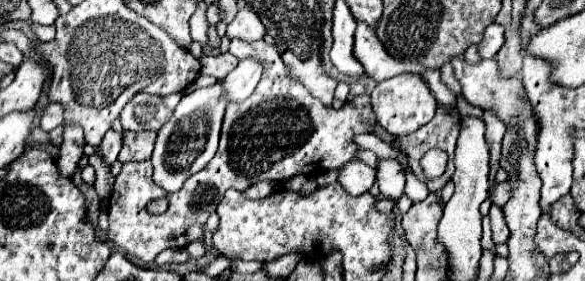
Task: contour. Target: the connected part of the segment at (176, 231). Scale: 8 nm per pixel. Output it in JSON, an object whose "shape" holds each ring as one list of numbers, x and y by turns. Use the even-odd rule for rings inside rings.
{"shape":[[233,39,229,45,229,53,233,53,237,59,259,59,263,65,263,75,253,91,253,95,241,103,229,103,225,109,225,119,221,127,221,143,215,153,215,157,185,181,185,185,177,193,165,193,159,185,153,183,151,179,151,161,139,161,139,163,125,163,121,173,115,179,113,193,109,197,109,241,123,253,129,253,131,257,141,259,143,263,153,263,153,259,163,251,163,249,181,249,197,239,203,237,203,225,207,223,209,215,215,213,217,203,225,195,227,189,237,189,245,191,257,181,285,181,295,175,307,175,311,171,311,165,317,165,321,169,339,169,347,161,355,159,357,145,353,143,353,137,357,133,369,133,375,125,375,113,371,109,371,101,367,95,361,95,353,99,351,103,343,105,341,109,333,109,317,97,313,97,299,81,293,81,285,73,285,65,281,61,281,55,277,53,275,45,267,45,263,39,261,41,241,41],[159,197,169,197,169,209,163,215,149,215,147,213,147,201,149,199,159,199]]}

